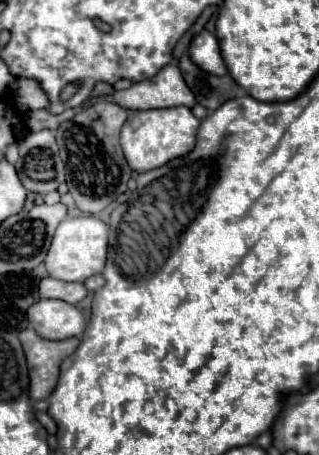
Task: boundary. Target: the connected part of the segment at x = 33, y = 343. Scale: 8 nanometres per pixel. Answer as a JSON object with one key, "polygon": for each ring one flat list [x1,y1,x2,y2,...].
{"polygon":[[23,330,19,340,25,350,29,366,29,398,45,400,53,392,59,376,61,360,77,350,79,338,67,338,63,342,49,342,37,336,33,330]]}

